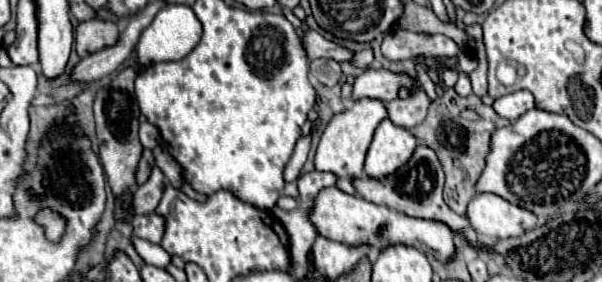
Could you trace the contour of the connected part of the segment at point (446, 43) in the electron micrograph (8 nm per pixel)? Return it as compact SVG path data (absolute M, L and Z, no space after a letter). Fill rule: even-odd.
M399 29L383 37L381 53L389 61L403 61L403 59L417 59L427 55L457 57L461 49L453 39L445 35L425 35L425 33Z

